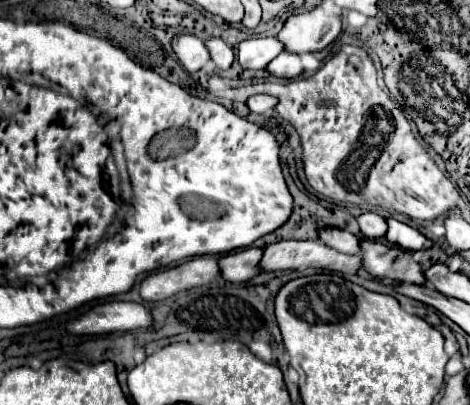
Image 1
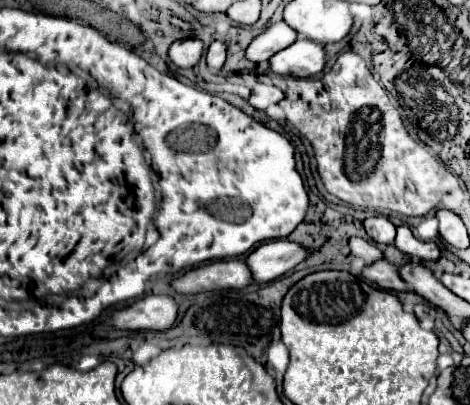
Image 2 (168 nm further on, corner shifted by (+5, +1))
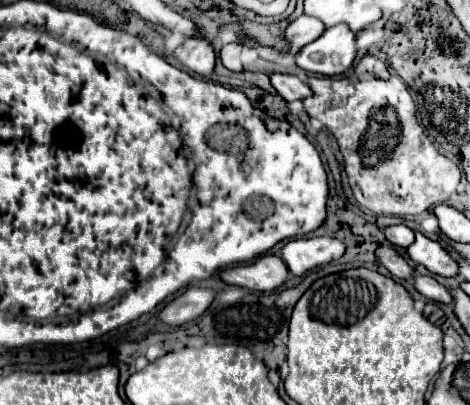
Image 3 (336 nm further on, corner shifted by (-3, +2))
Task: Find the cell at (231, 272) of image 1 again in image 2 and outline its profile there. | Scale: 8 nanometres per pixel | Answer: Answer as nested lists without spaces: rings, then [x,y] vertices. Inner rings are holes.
[[[274,240],[258,246],[246,260],[258,282],[272,282],[308,258],[310,250],[290,240]]]

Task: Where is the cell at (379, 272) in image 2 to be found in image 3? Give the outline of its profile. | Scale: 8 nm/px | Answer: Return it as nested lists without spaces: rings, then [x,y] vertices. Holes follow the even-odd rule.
[[[414,273],[412,285],[414,285],[414,289],[416,289],[418,293],[422,293],[424,297],[428,297],[428,299],[432,299],[432,301],[438,301],[438,303],[452,303],[452,297],[450,297],[448,289],[446,289],[444,285],[440,285],[434,277]]]

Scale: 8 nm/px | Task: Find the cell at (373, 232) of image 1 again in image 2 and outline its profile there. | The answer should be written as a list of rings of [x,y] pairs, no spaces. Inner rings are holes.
[[[372,216],[364,220],[366,234],[378,244],[392,244],[396,238],[396,226],[386,216]]]

